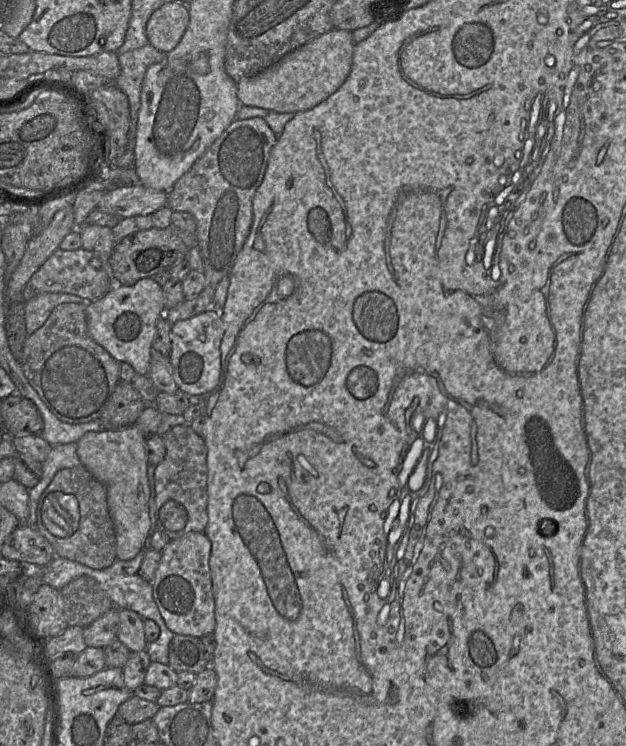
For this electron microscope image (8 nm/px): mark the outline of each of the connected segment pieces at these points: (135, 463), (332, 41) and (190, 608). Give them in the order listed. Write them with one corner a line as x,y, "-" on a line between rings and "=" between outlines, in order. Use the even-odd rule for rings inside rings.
135,424
117,430
88,431
78,441
77,456
106,488
107,504
116,536
116,558
133,559
150,529
146,437
=
333,29
289,52
259,74
237,83
239,100
279,113
309,110
336,92
346,81
352,67
355,42
352,32
=
189,532
170,540
161,550
161,560
151,581
153,599
170,631
203,637
214,634
215,600
209,568
211,542
204,532

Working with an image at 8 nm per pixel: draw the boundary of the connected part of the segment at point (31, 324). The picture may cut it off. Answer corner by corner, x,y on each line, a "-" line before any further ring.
43,292
31,296
25,304
24,320
27,334
32,334
40,328
49,317
52,310
66,302
86,302
80,296
69,293

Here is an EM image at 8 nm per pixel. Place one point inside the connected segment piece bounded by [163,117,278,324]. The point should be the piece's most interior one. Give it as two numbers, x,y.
218,190

